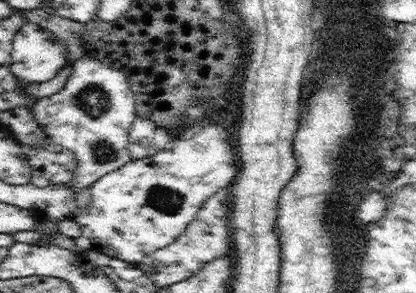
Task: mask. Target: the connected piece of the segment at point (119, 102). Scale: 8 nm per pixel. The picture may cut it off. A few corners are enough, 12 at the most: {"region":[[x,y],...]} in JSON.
{"region":[[86,53],[36,103],[80,163],[76,193],[132,161],[126,73]]}

